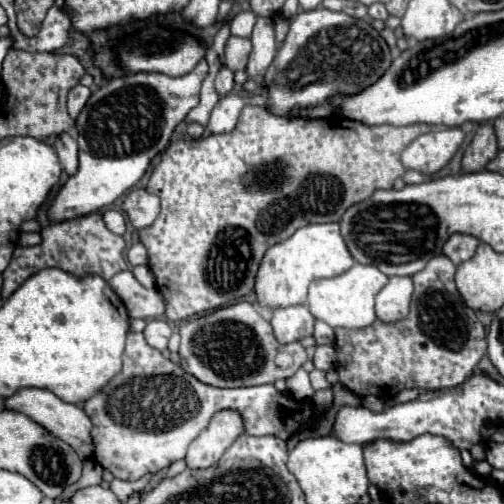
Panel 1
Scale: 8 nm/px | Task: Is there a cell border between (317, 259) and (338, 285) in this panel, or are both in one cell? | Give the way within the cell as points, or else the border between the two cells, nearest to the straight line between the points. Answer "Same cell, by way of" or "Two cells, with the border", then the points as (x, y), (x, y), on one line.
Two cells, with the border (303, 304), (307, 300), (307, 286), (309, 286), (309, 282), (321, 278), (339, 276), (339, 274), (343, 274), (343, 272), (352, 268), (356, 263)

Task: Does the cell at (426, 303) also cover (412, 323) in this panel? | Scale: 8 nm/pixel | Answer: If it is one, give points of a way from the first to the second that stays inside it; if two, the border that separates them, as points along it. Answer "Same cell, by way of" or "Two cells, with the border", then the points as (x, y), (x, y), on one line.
Same cell, by way of (413, 315)

